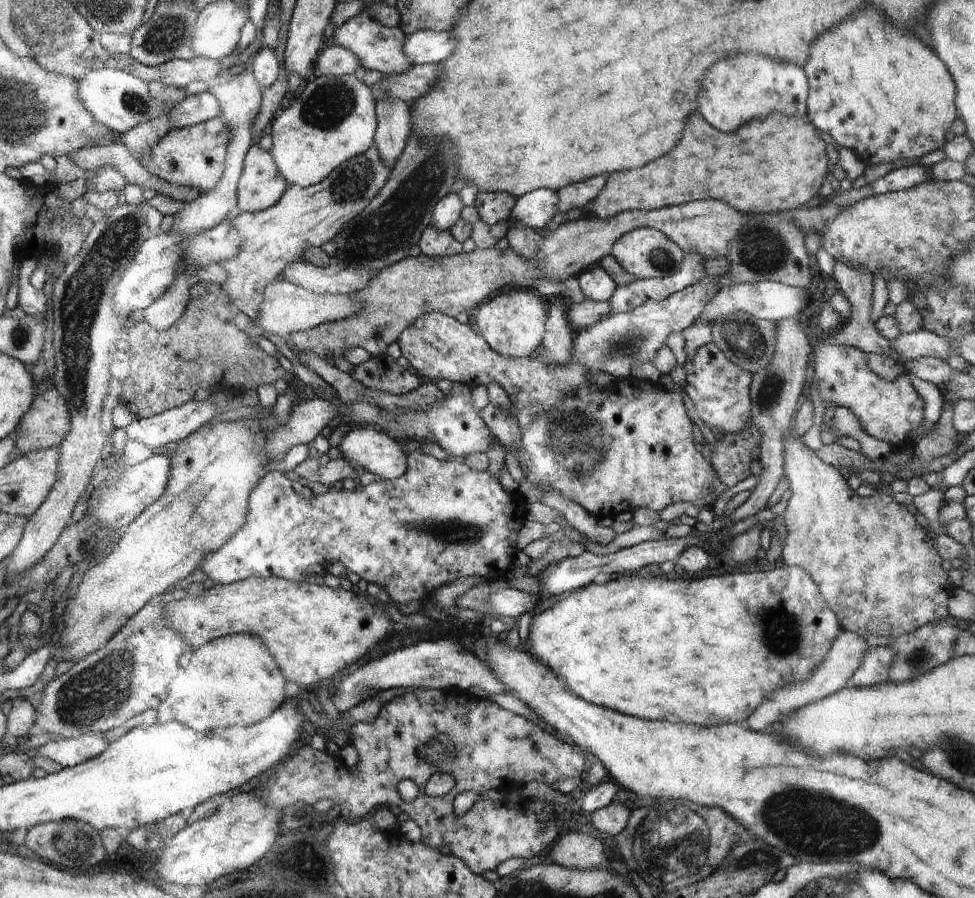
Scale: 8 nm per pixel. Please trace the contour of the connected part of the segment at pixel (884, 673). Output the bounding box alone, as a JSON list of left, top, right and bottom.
[849,646,896,688]

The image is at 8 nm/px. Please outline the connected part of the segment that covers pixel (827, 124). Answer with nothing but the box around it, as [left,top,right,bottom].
[803,8,957,166]

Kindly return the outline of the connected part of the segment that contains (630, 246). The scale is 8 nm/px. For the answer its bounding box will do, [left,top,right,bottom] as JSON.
[611,228,685,279]

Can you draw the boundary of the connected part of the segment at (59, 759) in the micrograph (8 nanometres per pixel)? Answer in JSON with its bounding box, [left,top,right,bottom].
[31,733,110,768]

